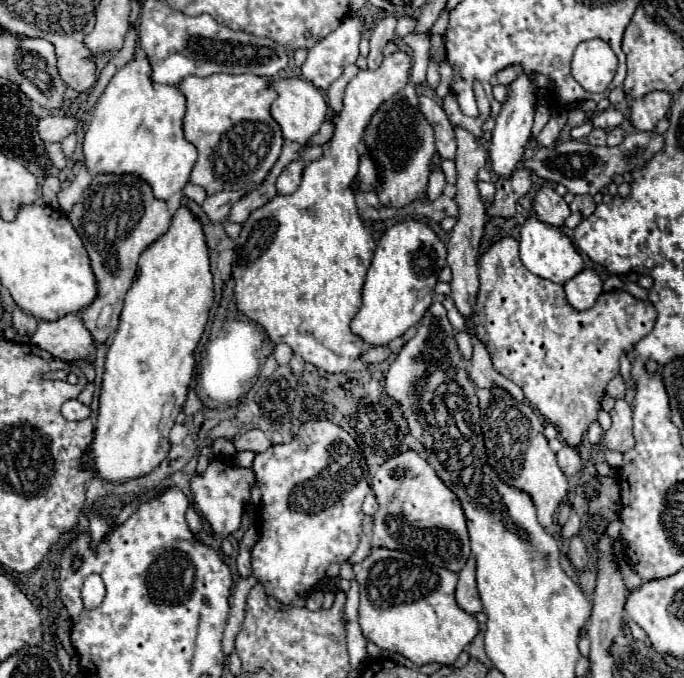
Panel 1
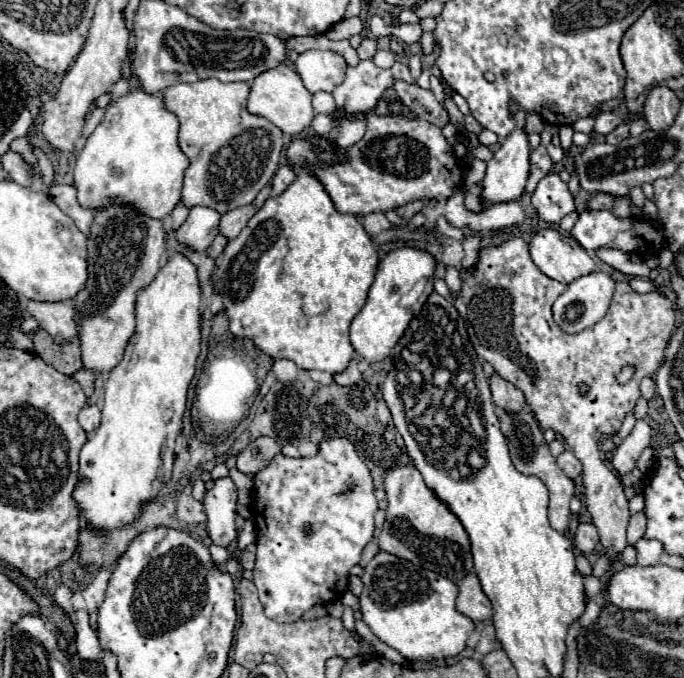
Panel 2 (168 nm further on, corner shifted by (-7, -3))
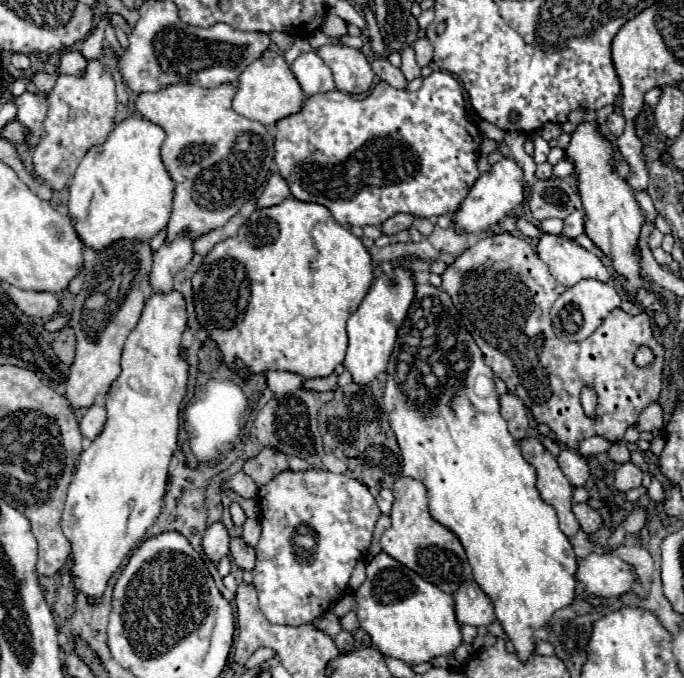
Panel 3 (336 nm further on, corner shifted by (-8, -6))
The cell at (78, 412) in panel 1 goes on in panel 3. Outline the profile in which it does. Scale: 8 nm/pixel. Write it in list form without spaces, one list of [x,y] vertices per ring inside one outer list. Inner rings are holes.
[[[100,404],[90,406],[86,410],[86,414],[82,416],[82,420],[80,420],[80,432],[82,432],[82,436],[94,440],[102,432],[104,422],[106,422],[106,410],[104,410],[104,406],[100,406]]]

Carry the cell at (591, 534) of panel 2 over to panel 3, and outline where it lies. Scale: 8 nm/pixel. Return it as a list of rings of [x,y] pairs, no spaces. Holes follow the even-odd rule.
[[[588,502],[574,504],[574,506],[572,506],[572,512],[574,512],[574,516],[576,516],[576,520],[580,522],[580,528],[582,528],[584,532],[592,534],[592,532],[598,530],[602,518],[600,518],[600,514],[598,514],[594,508],[588,506]]]

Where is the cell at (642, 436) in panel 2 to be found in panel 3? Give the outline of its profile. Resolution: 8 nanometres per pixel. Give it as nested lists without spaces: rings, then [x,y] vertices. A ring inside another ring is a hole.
[[[626,462],[620,466],[620,470],[616,470],[616,478],[614,478],[614,486],[620,492],[628,492],[632,488],[640,488],[642,486],[642,470],[636,468],[632,462]]]

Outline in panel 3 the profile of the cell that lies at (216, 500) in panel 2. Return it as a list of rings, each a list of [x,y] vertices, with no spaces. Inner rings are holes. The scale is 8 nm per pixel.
[[[222,522],[208,526],[208,530],[202,538],[202,550],[210,562],[218,564],[220,558],[228,556],[228,544],[230,544],[230,536]]]

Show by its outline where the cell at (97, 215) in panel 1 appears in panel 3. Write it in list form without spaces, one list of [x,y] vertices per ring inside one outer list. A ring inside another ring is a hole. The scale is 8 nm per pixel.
[[[120,240],[96,254],[94,268],[86,274],[80,294],[74,298],[70,326],[76,332],[76,360],[70,366],[66,382],[66,400],[72,410],[88,408],[96,396],[106,394],[120,374],[120,352],[124,340],[138,324],[146,298],[150,296],[148,276],[152,268],[152,252],[146,242]]]

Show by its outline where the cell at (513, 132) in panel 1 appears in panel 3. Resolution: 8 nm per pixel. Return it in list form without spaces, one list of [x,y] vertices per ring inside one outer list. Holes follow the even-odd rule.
[[[504,158],[492,166],[490,172],[482,174],[468,196],[464,198],[464,204],[454,212],[452,216],[452,228],[456,232],[484,232],[490,226],[498,224],[508,212],[512,212],[520,202],[524,200],[524,174],[522,168],[514,162],[514,158]]]

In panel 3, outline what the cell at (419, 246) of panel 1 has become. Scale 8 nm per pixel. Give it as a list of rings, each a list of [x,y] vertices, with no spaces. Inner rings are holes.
[[[396,268],[392,274],[382,274],[364,296],[358,310],[348,318],[348,352],[344,368],[352,374],[356,384],[370,384],[380,372],[386,372],[388,358],[392,354],[398,326],[402,324],[410,304],[414,300],[414,282],[408,270]]]

